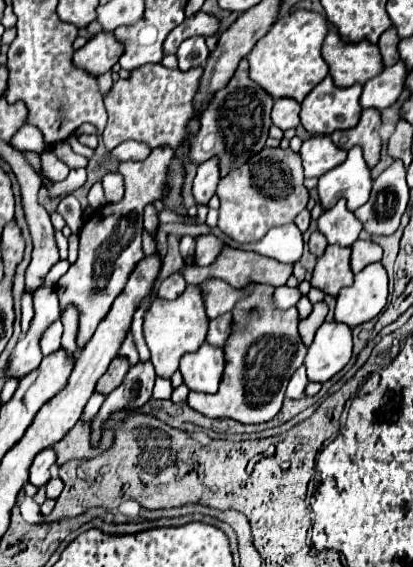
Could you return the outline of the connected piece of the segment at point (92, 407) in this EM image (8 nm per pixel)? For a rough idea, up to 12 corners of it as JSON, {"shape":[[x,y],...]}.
{"shape":[[92,394],[82,414],[84,422],[95,418],[106,396]]}

